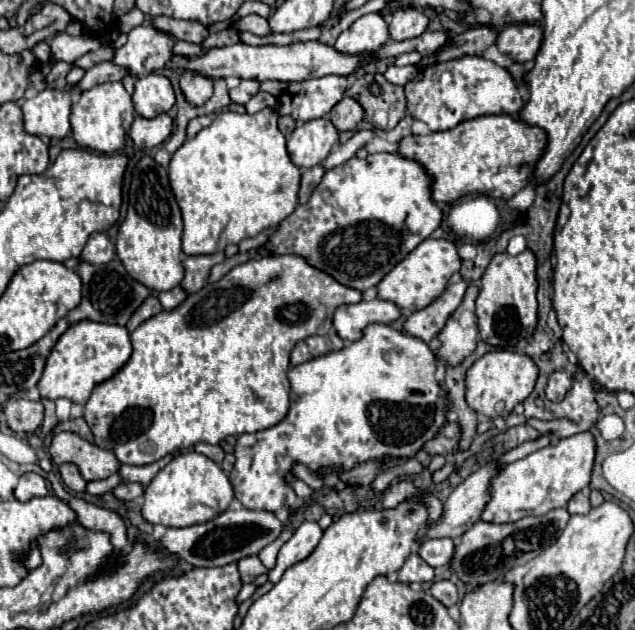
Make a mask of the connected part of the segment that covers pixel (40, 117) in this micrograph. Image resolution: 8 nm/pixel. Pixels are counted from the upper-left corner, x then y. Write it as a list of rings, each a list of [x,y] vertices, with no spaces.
[[[47,87],[23,103],[25,131],[63,139],[71,131],[71,93]]]

